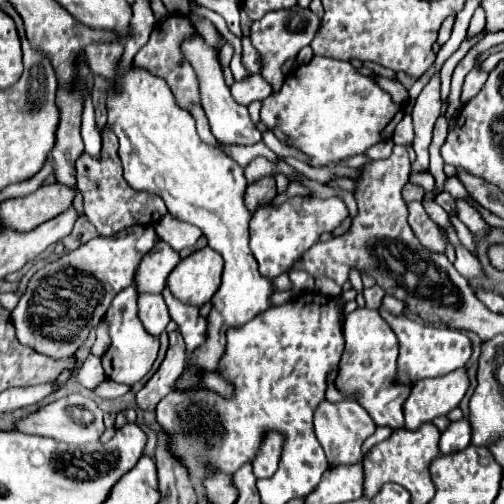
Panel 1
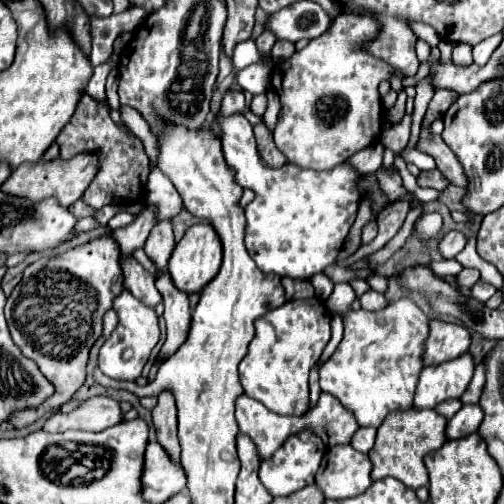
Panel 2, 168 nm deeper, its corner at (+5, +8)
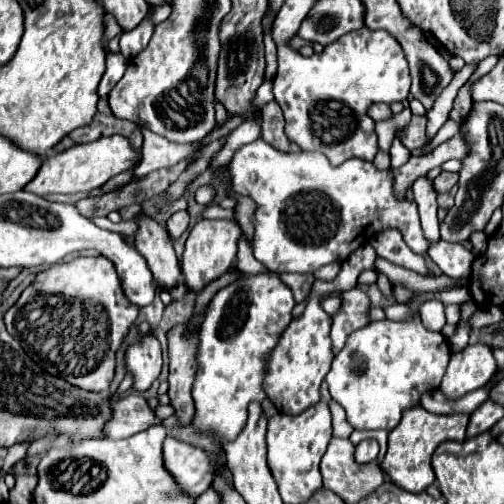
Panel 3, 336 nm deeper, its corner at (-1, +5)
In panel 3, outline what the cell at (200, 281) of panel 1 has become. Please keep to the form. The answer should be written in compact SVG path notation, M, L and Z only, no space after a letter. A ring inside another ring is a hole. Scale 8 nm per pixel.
M201 219L189 233L185 243L185 253L181 259L181 271L185 277L185 285L191 291L201 291L205 285L209 285L213 279L219 279L227 273L231 263L237 255L237 239L241 235L241 229L233 221L223 219Z

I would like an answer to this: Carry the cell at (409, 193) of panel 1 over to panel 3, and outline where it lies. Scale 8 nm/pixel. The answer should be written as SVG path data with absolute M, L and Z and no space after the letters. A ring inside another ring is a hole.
M441 173L435 181L433 181L433 189L437 191L437 193L447 193L447 191L451 191L451 187L453 185L457 185L457 181L459 181L459 175L457 173Z

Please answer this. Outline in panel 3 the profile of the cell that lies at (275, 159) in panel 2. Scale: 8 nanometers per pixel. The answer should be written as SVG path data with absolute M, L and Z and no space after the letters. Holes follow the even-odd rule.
M269 101L267 105L261 107L261 113L263 113L263 133L261 133L261 137L271 147L275 147L277 151L283 151L283 153L299 153L301 149L295 147L295 143L291 143L285 137L285 133L283 133L285 119L283 119L283 111L281 111L279 103L277 101Z

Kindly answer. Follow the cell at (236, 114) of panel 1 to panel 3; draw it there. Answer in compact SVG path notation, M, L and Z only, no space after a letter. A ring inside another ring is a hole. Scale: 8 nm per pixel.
M263 139L239 147L227 169L233 191L251 197L257 205L251 245L255 259L269 271L315 273L327 263L347 259L383 227L397 227L415 253L423 253L429 247L419 225L417 205L407 199L395 199L391 191L391 169L379 171L363 159L347 159L347 163L333 167L321 153L283 155Z

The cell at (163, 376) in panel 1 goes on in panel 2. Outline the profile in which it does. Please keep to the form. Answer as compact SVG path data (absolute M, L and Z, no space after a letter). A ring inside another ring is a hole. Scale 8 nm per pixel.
M157 268L157 290L163 296L163 304L165 304L165 322L167 322L167 340L161 348L161 354L171 356L187 338L189 332L189 324L191 324L191 308L189 308L189 300L187 294L177 290L169 272Z

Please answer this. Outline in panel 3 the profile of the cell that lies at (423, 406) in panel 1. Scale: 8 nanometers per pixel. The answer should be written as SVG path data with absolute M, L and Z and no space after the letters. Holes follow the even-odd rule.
M469 345L459 355L451 357L445 375L441 379L439 391L447 399L459 399L469 391L485 387L495 369L497 363L491 353L491 347Z

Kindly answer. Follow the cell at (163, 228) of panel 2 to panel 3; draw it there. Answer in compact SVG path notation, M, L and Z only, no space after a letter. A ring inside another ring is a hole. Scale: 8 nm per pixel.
M177 211L177 213L173 213L173 215L167 219L167 223L165 223L165 229L167 229L167 233L169 233L171 239L181 237L187 227L189 227L189 215L187 215L187 211Z

